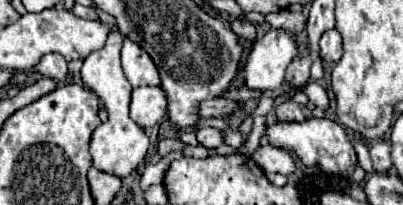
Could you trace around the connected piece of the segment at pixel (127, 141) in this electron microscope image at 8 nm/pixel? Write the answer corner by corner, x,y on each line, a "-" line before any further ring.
112,28
110,38
106,40
106,46
102,50
92,52
80,70
80,78
84,82
84,86
88,90
92,90
104,104
106,112
108,112
108,122
100,124
94,134
92,134
92,142
90,142
90,154
94,160
94,166
102,172
108,174
116,174
120,178
130,176
130,172
144,160
146,152
148,152
148,136
146,132
128,116
128,106
130,106
130,94
132,94
132,86
126,80
122,66
120,66
120,48
122,48
122,34
118,32
118,28

